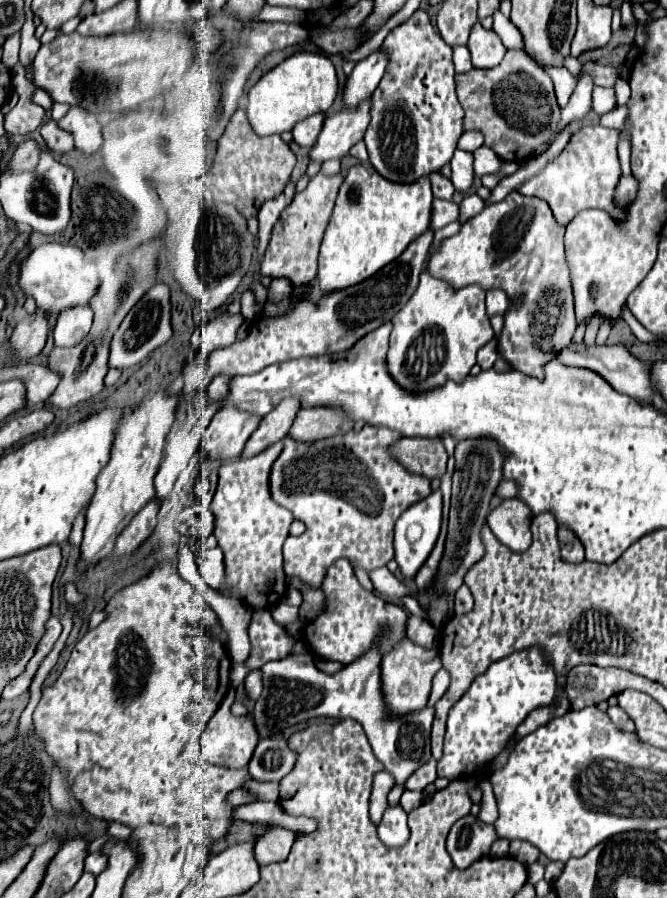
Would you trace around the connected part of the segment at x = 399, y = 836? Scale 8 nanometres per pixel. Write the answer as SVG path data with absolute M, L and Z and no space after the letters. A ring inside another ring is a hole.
M388 807L378 825L378 837L386 847L402 847L408 841L408 813L398 807Z

